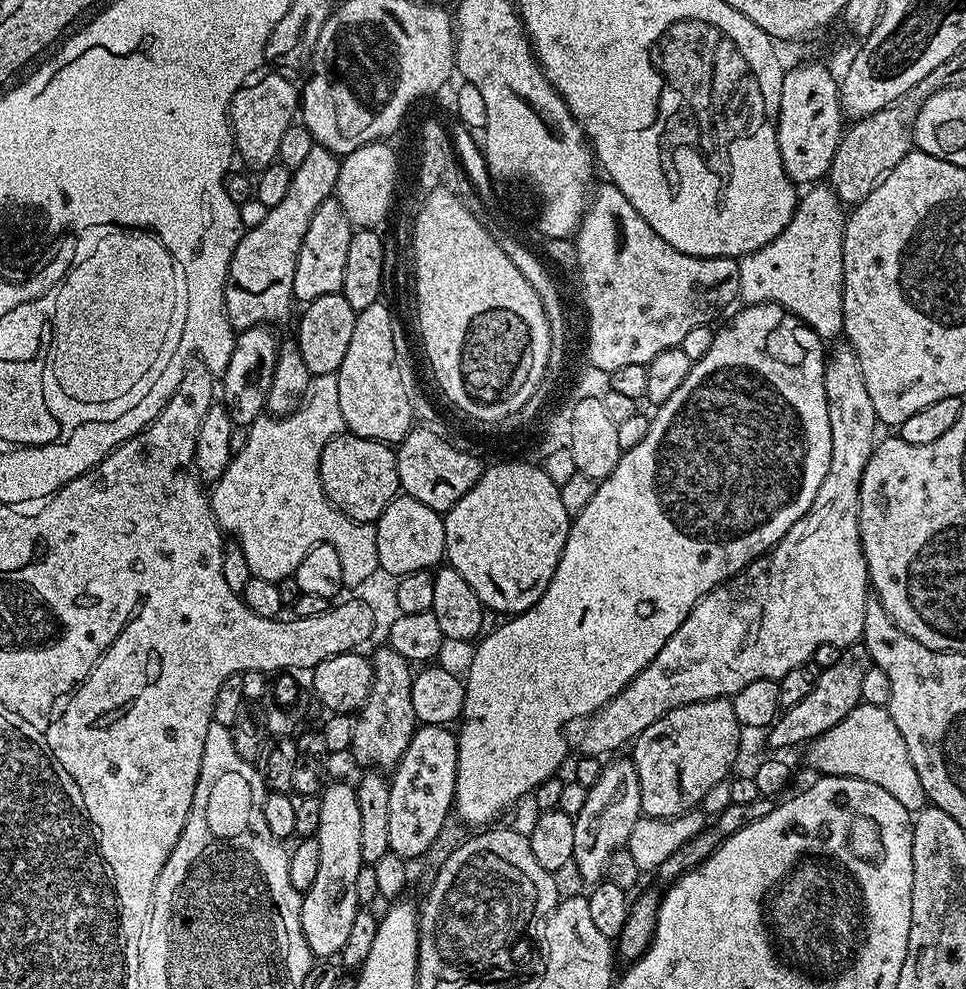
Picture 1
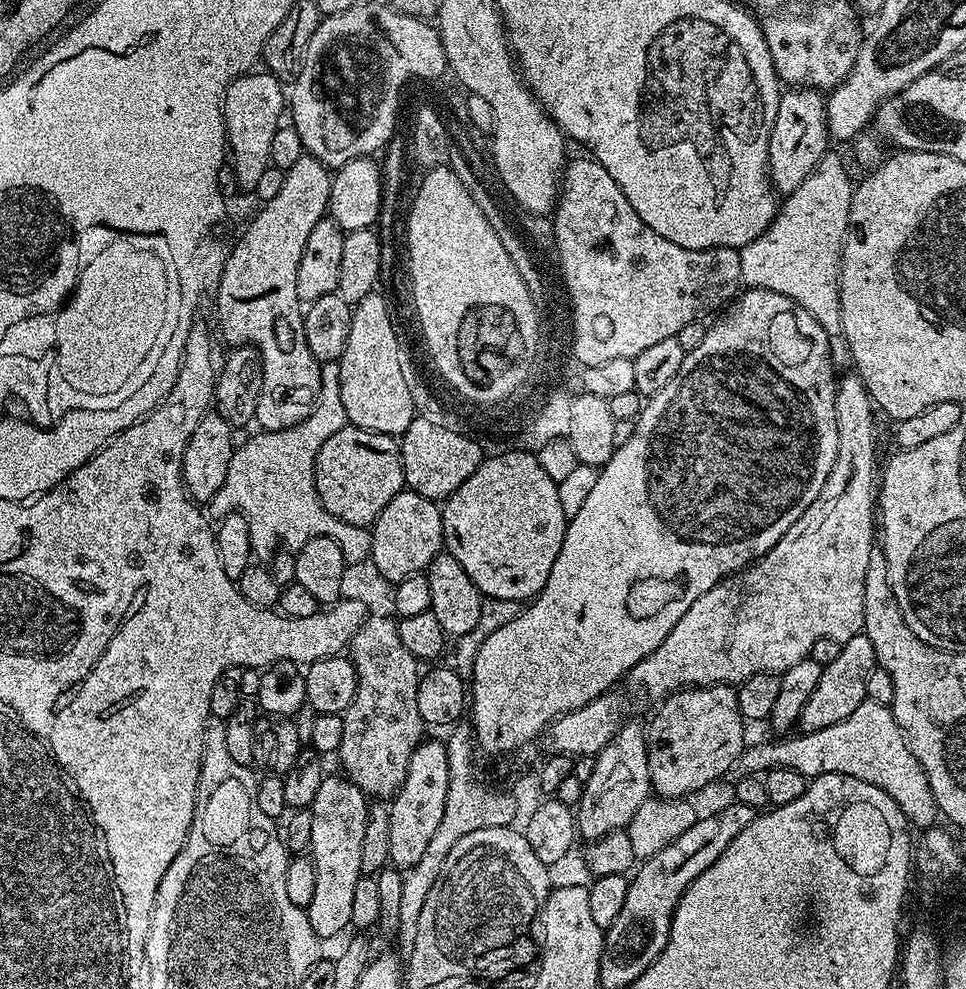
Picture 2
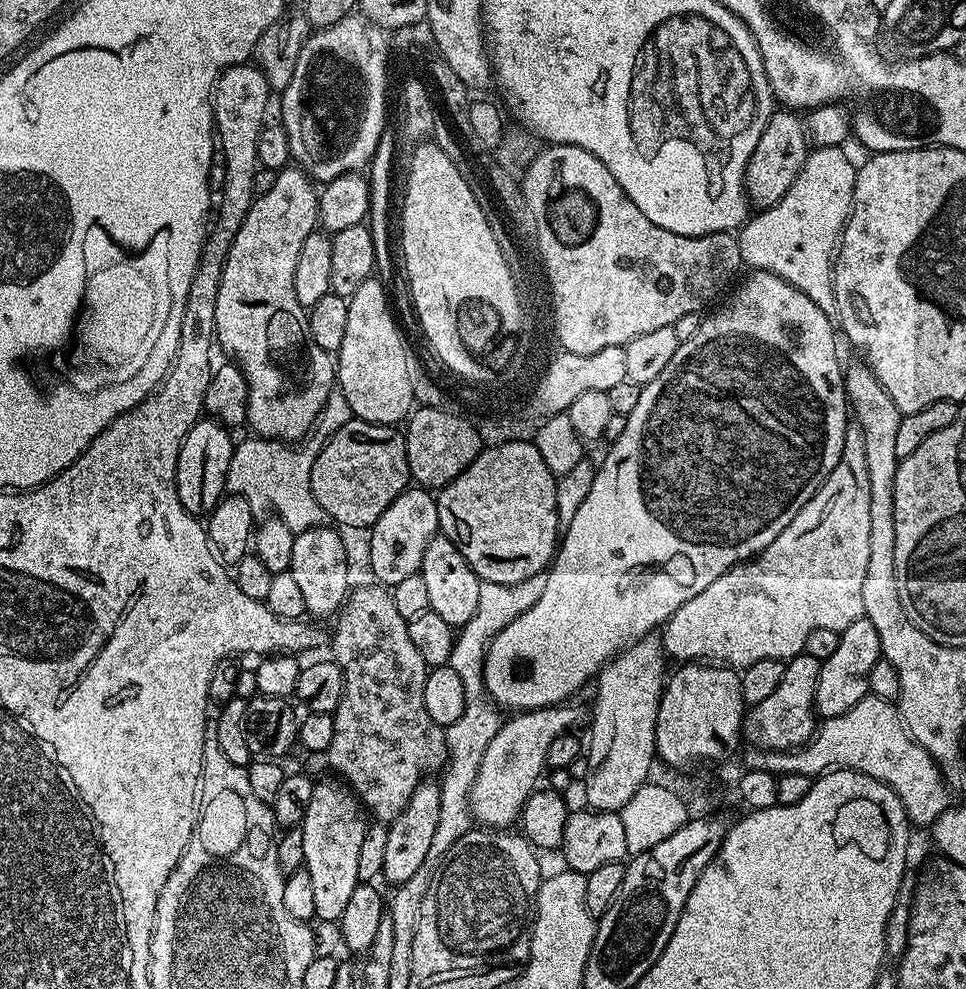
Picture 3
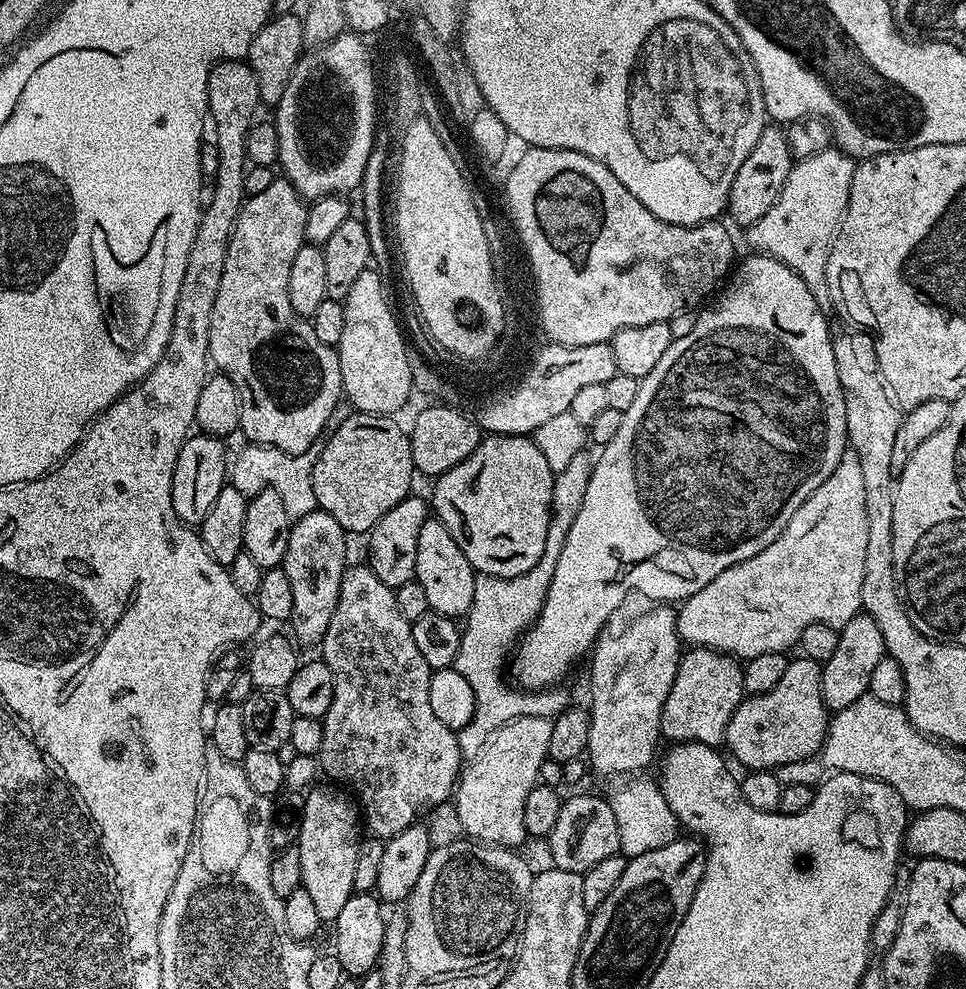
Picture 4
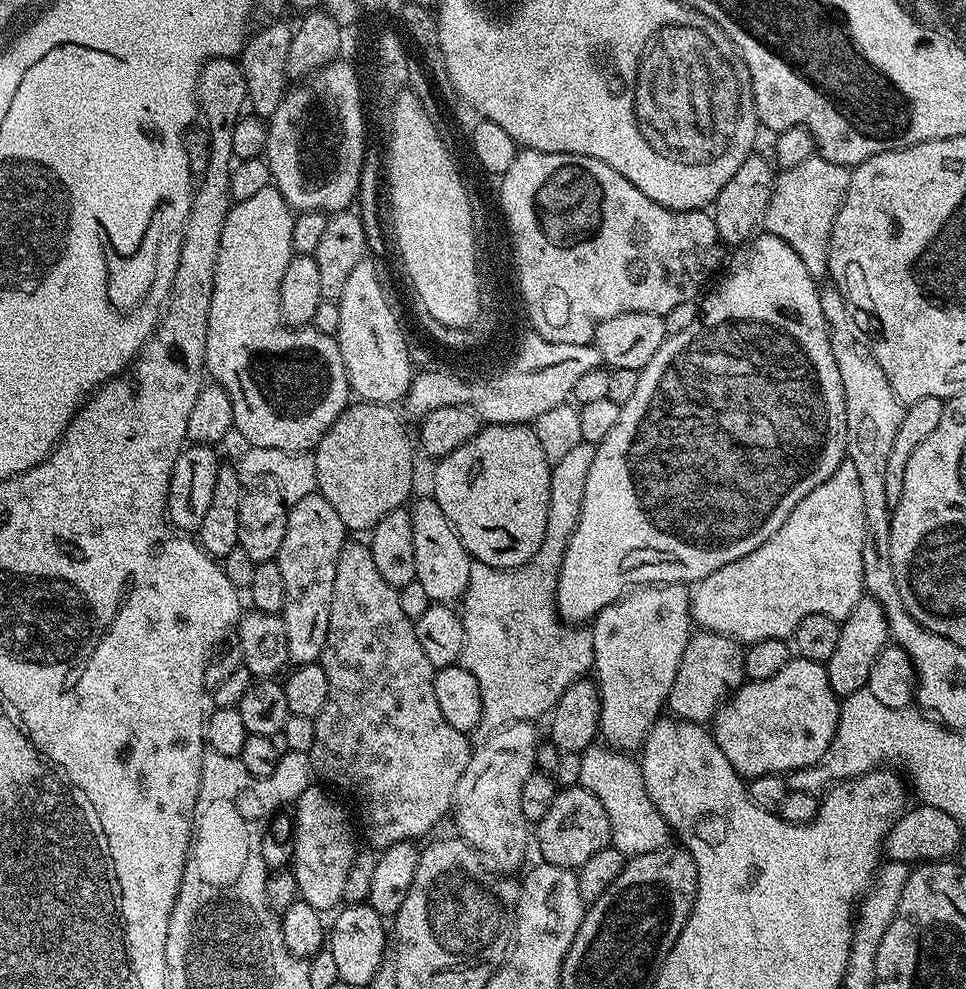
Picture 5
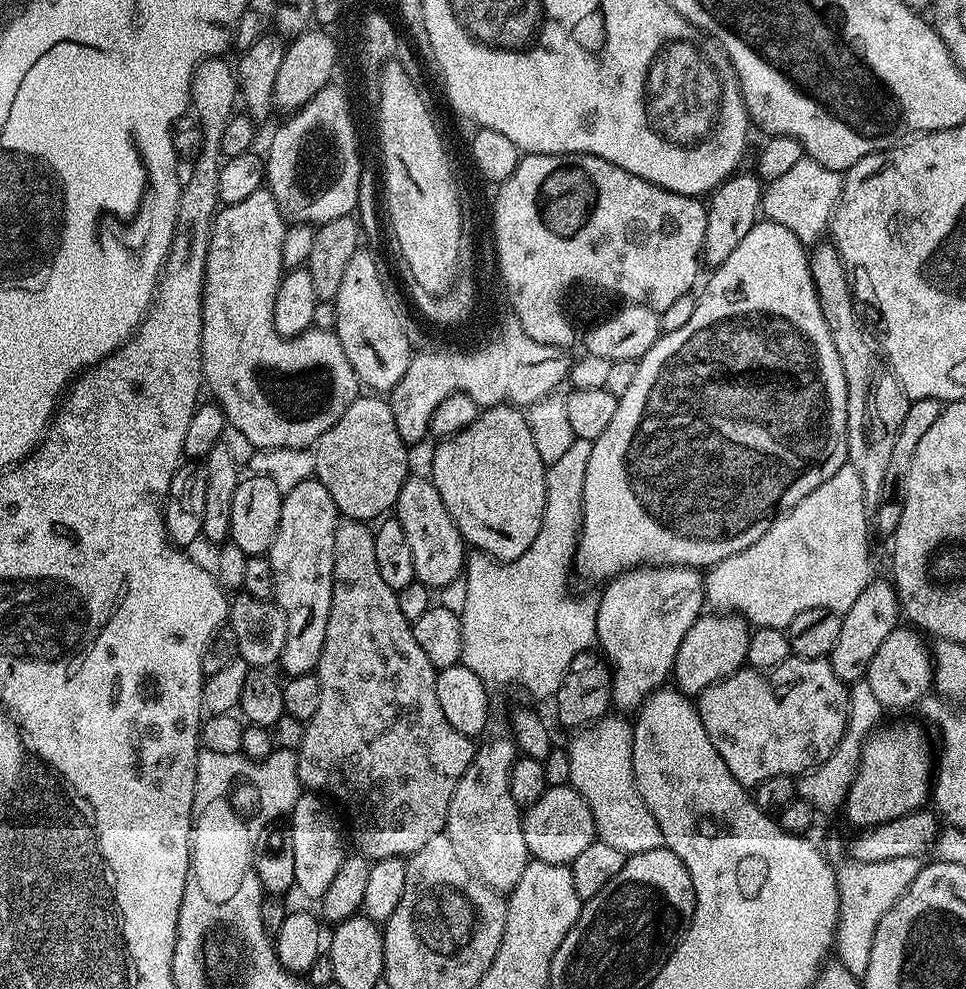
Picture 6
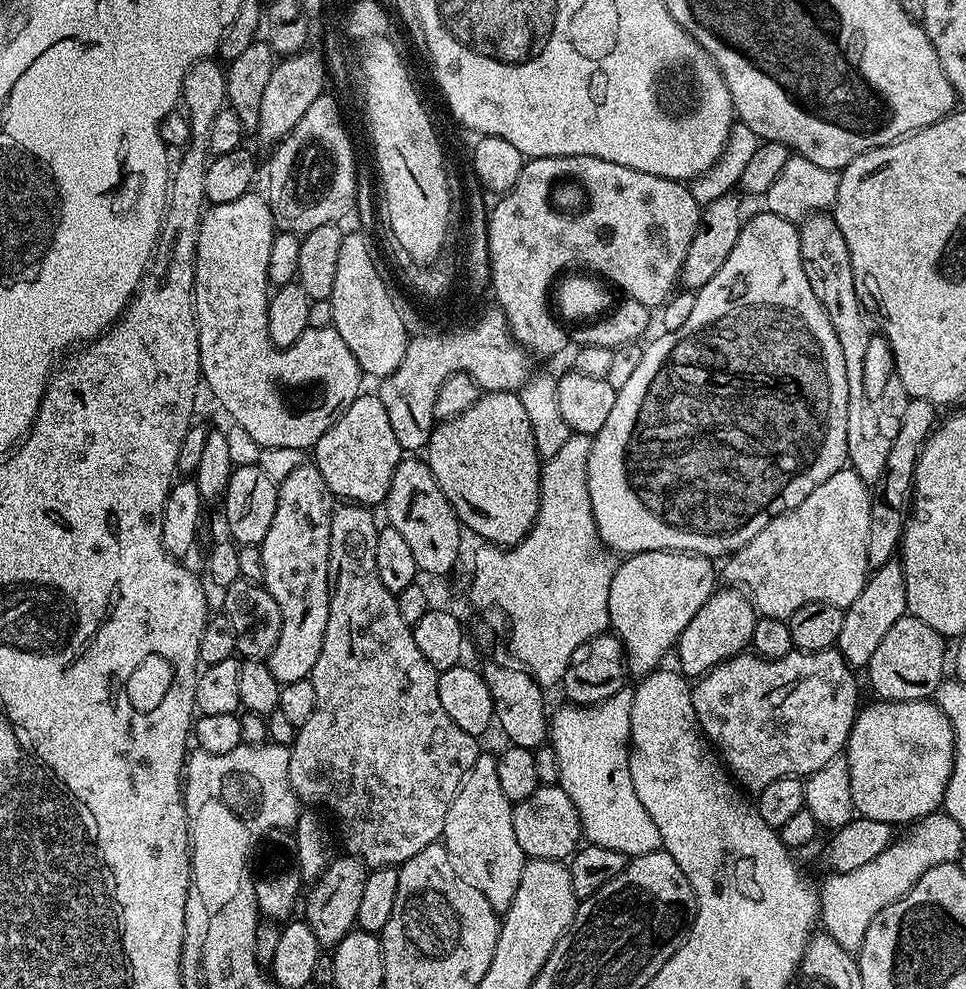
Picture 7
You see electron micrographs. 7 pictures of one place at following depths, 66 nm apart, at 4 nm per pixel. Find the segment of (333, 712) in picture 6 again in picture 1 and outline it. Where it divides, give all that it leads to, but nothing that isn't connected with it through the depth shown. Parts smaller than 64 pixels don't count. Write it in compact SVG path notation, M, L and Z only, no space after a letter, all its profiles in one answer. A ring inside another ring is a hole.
M380 646L371 653L370 663L372 665L372 688L368 691L368 697L359 712L355 713L352 721L352 742L350 745L350 756L353 756L364 766L375 766L377 769L395 769L396 763L406 754L406 746L410 746L410 738L416 733L418 721L414 714L414 698L412 697L412 677L414 675L409 661L402 658L402 654L395 652L393 648Z

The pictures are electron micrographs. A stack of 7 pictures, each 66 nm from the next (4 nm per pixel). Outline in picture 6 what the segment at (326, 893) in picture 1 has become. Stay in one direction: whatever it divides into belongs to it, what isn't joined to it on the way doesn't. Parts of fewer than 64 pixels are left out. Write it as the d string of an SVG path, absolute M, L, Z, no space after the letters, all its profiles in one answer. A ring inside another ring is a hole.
M304 792L293 806L288 826L294 838L295 887L308 898L323 899L337 877L345 851L340 834L325 806L315 793Z

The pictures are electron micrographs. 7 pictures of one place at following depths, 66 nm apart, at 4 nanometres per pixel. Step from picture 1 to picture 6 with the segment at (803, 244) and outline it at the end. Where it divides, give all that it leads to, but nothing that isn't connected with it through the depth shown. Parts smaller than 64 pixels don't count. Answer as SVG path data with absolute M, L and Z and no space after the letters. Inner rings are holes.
M799 160L782 178L767 181L762 192L762 212L773 224L786 226L805 246L812 246L829 231L832 211L840 200L844 177L816 160Z

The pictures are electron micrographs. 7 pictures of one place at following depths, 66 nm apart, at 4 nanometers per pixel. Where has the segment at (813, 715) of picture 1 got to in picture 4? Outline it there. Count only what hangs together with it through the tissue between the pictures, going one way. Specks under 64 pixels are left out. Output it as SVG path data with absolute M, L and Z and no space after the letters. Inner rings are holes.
M857 614L854 618L850 618L850 622L843 624L838 631L840 637L834 655L823 661L820 669L822 698L829 713L832 714L846 710L850 702L858 702L858 698L869 695L870 674L874 674L874 666L878 666L878 662L882 662L886 654L882 633L878 631L874 618Z

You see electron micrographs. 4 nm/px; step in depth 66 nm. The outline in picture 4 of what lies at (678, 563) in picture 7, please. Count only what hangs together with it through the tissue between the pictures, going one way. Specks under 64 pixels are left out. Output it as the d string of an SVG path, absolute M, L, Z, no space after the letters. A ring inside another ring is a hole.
M649 608L652 609L630 621L621 632L605 631L590 653L592 669L588 672L588 684L592 687L592 704L588 708L590 738L586 760L591 771L593 768L600 776L642 771L651 762L656 743L662 740L662 706L666 706L666 694L674 686L682 641L676 629L677 609Z

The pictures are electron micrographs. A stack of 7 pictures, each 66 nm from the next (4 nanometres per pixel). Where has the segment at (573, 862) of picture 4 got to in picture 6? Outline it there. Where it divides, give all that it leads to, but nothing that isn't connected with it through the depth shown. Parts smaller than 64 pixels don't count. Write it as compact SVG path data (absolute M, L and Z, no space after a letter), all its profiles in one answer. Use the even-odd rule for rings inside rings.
M569 784L562 787L549 785L538 802L523 811L521 820L529 855L551 865L571 865L574 858L578 858L597 837L593 812L576 788Z

